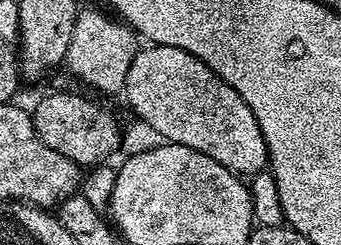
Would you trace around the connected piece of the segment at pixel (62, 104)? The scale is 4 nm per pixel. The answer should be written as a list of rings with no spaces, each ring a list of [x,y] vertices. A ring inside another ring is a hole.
[[[50,93],[32,109],[34,130],[52,151],[75,161],[79,167],[98,167],[118,149],[122,133],[118,121],[102,105],[76,93]]]

